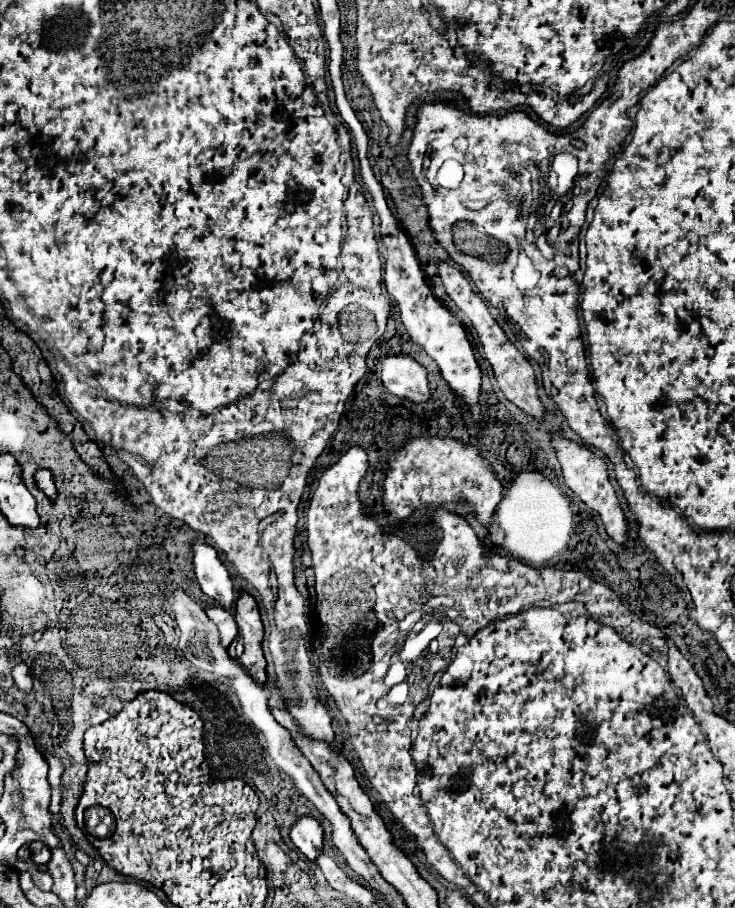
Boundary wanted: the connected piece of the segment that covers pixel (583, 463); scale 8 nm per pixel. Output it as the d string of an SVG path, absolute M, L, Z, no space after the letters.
M550 433L550 441L552 441L552 447L556 451L556 457L562 465L562 475L564 475L564 481L566 485L590 507L594 509L602 521L604 521L604 527L606 527L606 533L620 545L626 545L628 541L628 521L622 513L622 507L620 507L620 501L614 493L614 487L608 479L608 467L604 463L602 457L594 455L588 447L580 445L580 443L574 443L566 437L562 437L560 433Z

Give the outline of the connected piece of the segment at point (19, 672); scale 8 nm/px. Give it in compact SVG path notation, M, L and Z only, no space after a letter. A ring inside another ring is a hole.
M18 663L18 665L12 669L12 677L14 677L14 685L16 685L20 691L30 691L30 689L32 689L32 677L30 677L30 671L28 671L26 663Z

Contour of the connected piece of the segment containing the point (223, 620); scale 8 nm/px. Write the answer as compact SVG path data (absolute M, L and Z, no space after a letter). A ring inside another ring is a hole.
M200 601L206 615L218 625L220 629L220 639L222 639L222 645L228 647L230 641L234 641L234 637L238 635L238 627L236 627L236 621L234 621L234 615L218 605L206 605L204 601Z

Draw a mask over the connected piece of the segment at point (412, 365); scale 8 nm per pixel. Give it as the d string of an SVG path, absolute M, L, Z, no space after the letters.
M402 355L384 357L380 379L384 387L398 397L406 397L414 403L426 403L430 399L426 369L412 357Z

